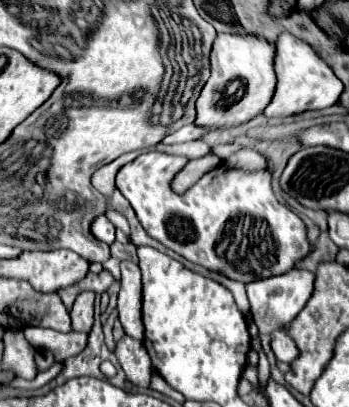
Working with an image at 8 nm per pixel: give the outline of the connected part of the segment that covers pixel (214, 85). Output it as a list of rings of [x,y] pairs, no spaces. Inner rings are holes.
[[[221,33],[217,35],[211,51],[211,77],[207,79],[197,99],[197,125],[209,129],[223,129],[241,125],[255,115],[263,113],[269,105],[277,77],[273,69],[275,43],[257,35]]]

